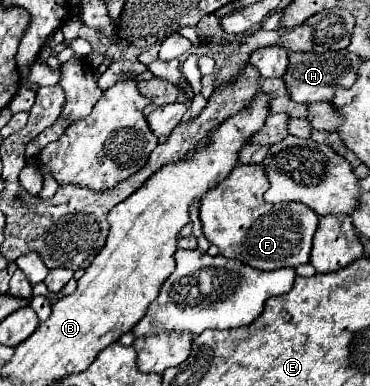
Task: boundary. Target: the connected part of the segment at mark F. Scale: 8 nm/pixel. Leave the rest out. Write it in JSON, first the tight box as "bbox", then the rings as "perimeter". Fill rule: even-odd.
{"bbox":[200,165,318,271],"perimeter":[[[236,165],[226,179],[202,195],[200,221],[204,237],[220,249],[220,255],[242,259],[242,263],[260,271],[308,263],[318,215],[300,203],[268,205],[262,199],[266,189],[268,179],[262,165]]]}

